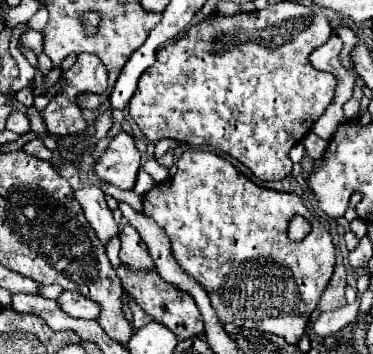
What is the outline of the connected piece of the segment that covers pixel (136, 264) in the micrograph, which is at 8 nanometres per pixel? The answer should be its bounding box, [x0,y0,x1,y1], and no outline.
[118,225,154,271]

